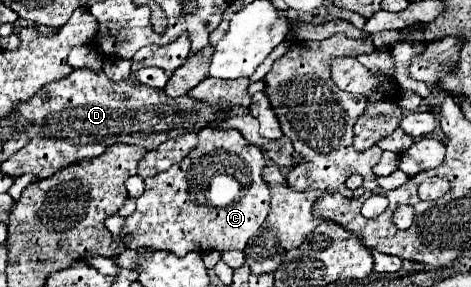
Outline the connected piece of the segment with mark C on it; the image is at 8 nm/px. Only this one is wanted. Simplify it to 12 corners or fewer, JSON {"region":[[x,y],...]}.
{"region":[[203,128],[145,180],[127,248],[243,250],[267,218],[265,156]]}

